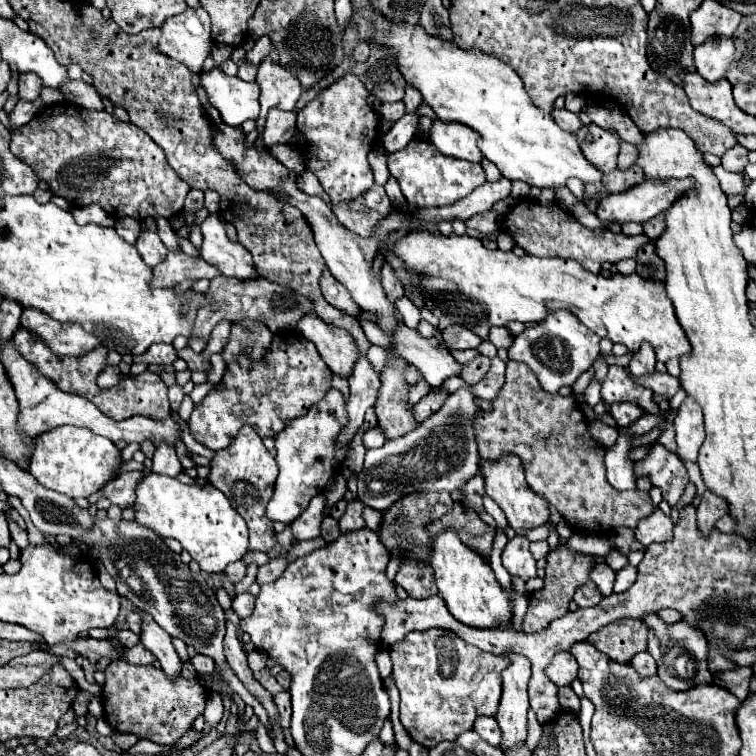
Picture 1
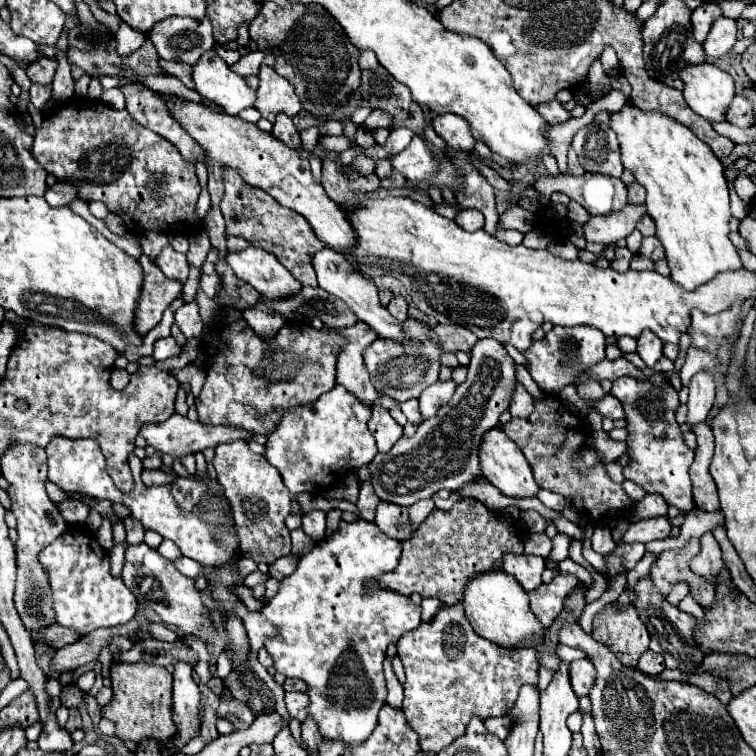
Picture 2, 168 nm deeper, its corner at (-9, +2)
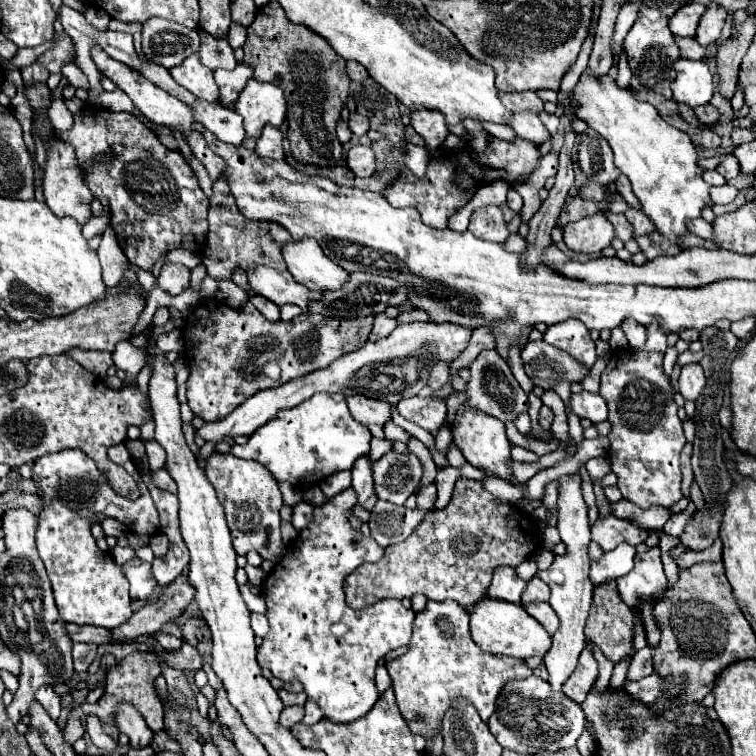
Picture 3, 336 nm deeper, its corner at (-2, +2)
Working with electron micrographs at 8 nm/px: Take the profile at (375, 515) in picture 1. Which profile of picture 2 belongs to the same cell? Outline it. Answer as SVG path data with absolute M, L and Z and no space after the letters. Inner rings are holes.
M379 502L375 524L379 526L379 530L383 534L387 534L389 538L395 538L399 542L411 538L411 526L409 526L409 518L407 518L407 508L403 508L403 506Z

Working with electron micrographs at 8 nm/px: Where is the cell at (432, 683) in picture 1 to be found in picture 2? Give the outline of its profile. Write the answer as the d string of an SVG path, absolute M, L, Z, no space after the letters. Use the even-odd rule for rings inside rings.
M461 602L441 608L437 616L415 628L413 632L407 632L397 642L397 654L405 666L407 682L405 682L405 700L403 700L403 714L409 722L409 726L419 734L419 746L423 752L437 754L445 746L449 746L455 738L463 736L469 720L473 716L489 718L489 716L503 716L517 700L519 688L523 684L535 684L537 682L537 656L535 650L509 650L509 648L497 648L497 644L477 636L473 628L469 628L469 622L463 614Z

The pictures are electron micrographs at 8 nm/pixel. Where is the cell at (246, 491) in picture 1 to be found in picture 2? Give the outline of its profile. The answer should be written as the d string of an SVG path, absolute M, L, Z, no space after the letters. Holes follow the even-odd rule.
M235 440L215 448L213 468L217 470L217 480L231 502L233 520L239 528L239 552L245 558L265 564L273 564L277 558L291 554L291 538L285 526L285 516L289 514L291 498L277 472L265 456L249 450L249 440Z

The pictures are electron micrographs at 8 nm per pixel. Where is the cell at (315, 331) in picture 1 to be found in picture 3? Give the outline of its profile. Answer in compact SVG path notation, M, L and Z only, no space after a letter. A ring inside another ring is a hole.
M348 396L346 402L354 420L358 420L362 426L370 424L384 426L386 422L392 420L392 406L388 402L372 400L366 396Z

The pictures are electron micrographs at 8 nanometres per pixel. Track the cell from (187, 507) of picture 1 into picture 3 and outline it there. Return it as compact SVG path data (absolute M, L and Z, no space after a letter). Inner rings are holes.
M116 444L108 448L108 456L114 464L124 466L124 470L138 482L142 496L138 500L128 500L118 496L106 482L104 472L98 470L96 462L82 450L70 448L56 454L46 454L32 464L32 482L38 486L38 496L42 500L40 514L36 516L36 546L40 558L46 564L48 578L54 588L56 606L64 622L70 624L92 624L102 628L118 628L132 616L128 584L122 567L108 563L107 554L102 552L90 534L92 524L100 524L100 514L122 522L136 534L152 536L158 526L158 510L148 494L146 484L136 470L136 462L126 450L126 444Z

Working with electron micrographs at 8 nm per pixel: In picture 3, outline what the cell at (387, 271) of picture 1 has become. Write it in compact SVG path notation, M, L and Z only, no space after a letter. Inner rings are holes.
M378 314L376 320L374 320L374 328L372 328L368 340L370 340L370 342L382 340L382 338L386 338L394 328L396 328L396 320L394 320L394 318L388 318L386 314Z

